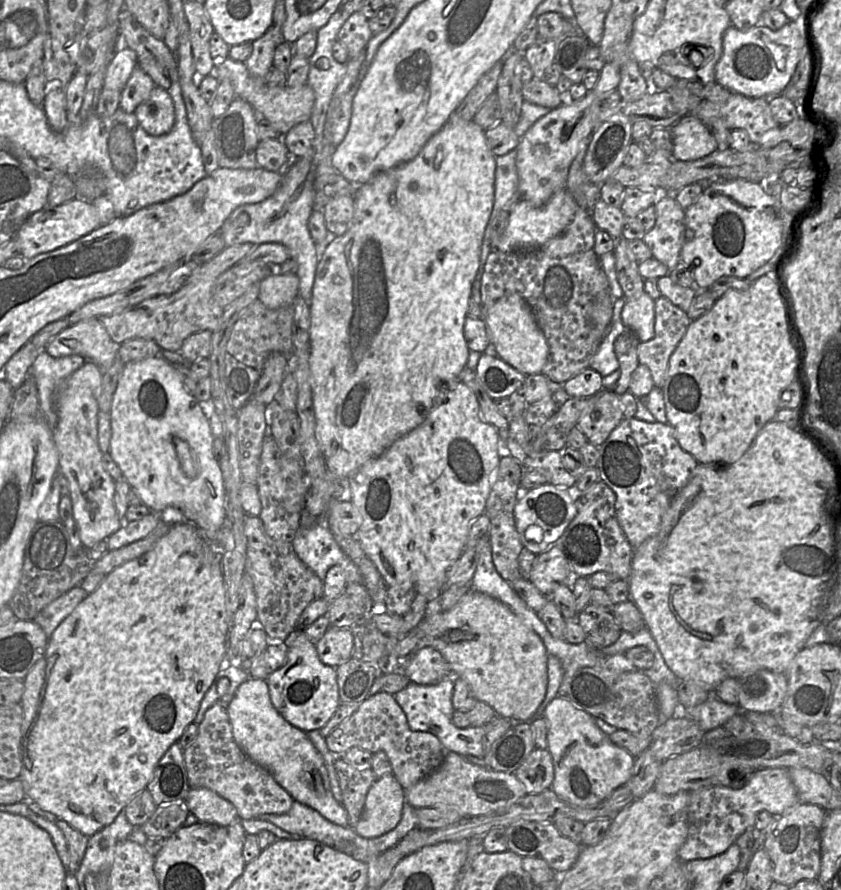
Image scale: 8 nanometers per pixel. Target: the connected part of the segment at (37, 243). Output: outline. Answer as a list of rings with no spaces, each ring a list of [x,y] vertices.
[[[74,198],[58,206],[46,206],[33,213],[19,228],[13,239],[20,247],[20,256],[25,260],[51,252],[68,245],[79,238],[89,234],[101,226],[98,213],[92,202],[85,199]]]

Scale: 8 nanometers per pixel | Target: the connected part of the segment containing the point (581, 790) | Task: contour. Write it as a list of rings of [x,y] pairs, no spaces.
[[[557,696],[545,708],[548,747],[552,755],[555,777],[551,788],[564,801],[578,807],[592,807],[604,801],[615,789],[624,786],[630,779],[636,757],[626,749],[614,744],[609,735],[595,723],[594,717],[576,706],[571,700]]]

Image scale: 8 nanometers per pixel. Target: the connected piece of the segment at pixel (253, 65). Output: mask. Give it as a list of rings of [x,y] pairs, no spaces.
[[[272,29],[253,42],[251,55],[244,62],[249,72],[258,78],[266,79],[273,67],[273,58],[276,47],[284,40],[280,30]]]

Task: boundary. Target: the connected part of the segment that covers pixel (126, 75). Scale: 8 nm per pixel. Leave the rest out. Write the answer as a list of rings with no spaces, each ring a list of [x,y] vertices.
[[[120,43],[107,67],[103,89],[122,91],[137,65],[136,53]]]

